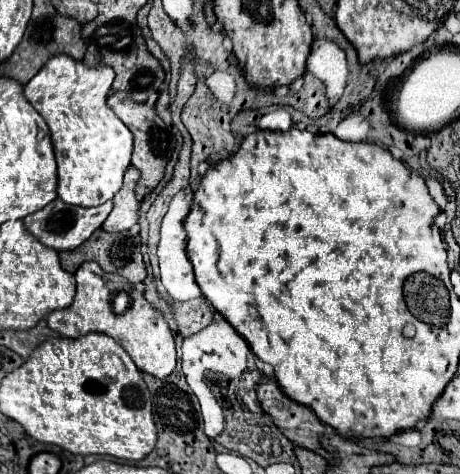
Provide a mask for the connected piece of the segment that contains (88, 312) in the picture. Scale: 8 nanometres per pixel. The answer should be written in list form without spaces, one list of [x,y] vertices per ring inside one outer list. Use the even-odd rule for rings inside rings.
[[[95,262],[81,264],[74,277],[77,282],[77,296],[69,308],[55,310],[47,316],[49,328],[65,338],[79,338],[89,332],[103,332],[129,352],[141,372],[147,372],[155,378],[167,378],[175,368],[173,334],[163,314],[145,300],[143,292],[125,280],[111,280],[111,276],[99,272],[99,266]],[[119,292],[127,292],[129,306],[117,314],[113,310],[113,302]]]

